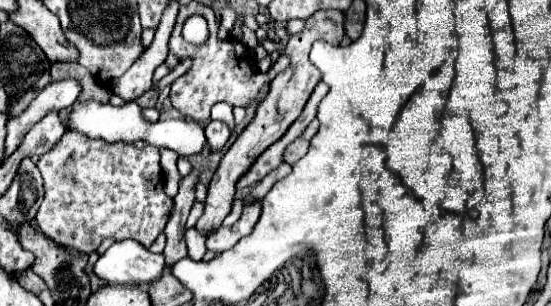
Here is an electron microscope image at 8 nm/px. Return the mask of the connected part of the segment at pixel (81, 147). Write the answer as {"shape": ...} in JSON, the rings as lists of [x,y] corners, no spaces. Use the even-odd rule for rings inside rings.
{"shape":[[[66,132],[62,146],[38,160],[38,170],[44,178],[44,200],[36,224],[46,236],[64,246],[90,254],[104,238],[132,238],[148,248],[166,226],[172,198],[162,190],[164,176],[158,148],[138,152],[130,144]],[[58,150],[62,150],[62,160],[58,160]]]}

